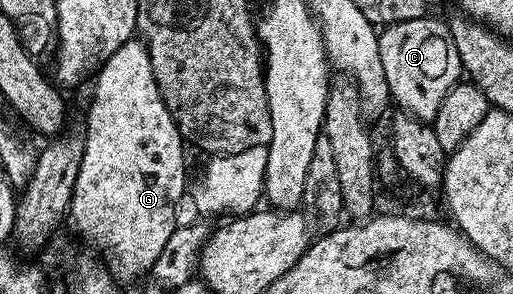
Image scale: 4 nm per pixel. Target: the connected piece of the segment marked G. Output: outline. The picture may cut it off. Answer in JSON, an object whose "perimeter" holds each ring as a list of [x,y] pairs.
{"perimeter":[[[136,38],[128,40],[118,46],[118,50],[114,50],[108,60],[103,61],[100,70],[96,76],[96,85],[92,88],[92,101],[88,104],[88,128],[84,132],[82,166],[78,170],[78,182],[74,182],[67,219],[70,222],[72,220],[73,230],[80,232],[82,239],[89,240],[97,253],[105,252],[112,259],[110,264],[117,277],[140,276],[143,272],[145,275],[154,266],[158,254],[162,254],[162,246],[170,242],[170,234],[174,234],[178,227],[176,207],[180,199],[186,196],[186,141],[180,135],[166,102],[162,102],[147,44]]]}

